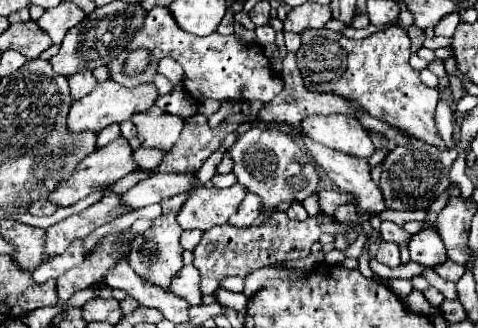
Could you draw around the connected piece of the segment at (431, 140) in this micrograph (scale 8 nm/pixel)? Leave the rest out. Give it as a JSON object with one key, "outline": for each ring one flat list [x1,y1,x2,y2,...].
{"outline":[[388,26,364,40,350,40,326,28,310,30,310,34,302,34,302,50,298,50,296,56,298,70,308,90,338,94,346,100,354,100,370,116,380,118,400,132,424,140,438,150,448,148,434,122,440,98,438,90,424,86,418,72,410,66,410,38,400,26]]}

